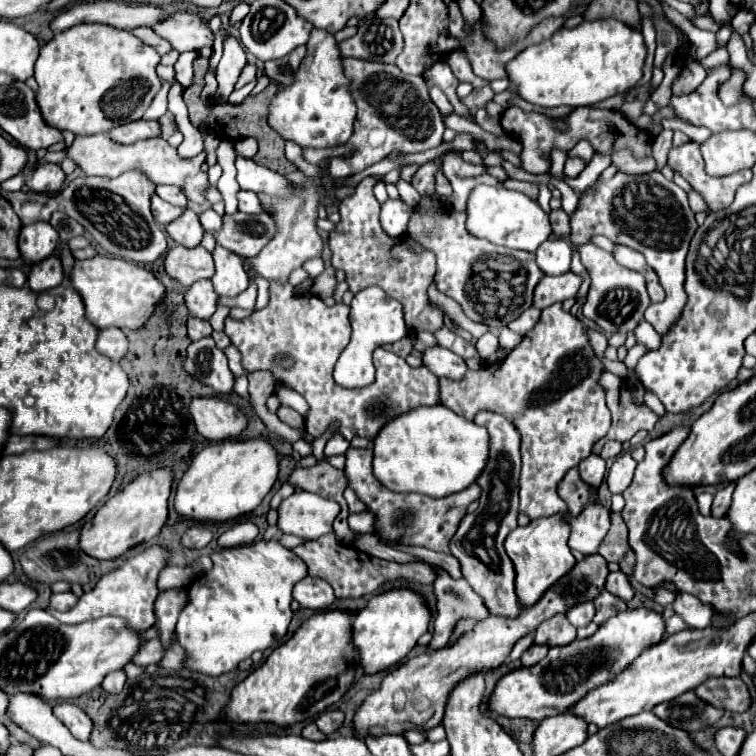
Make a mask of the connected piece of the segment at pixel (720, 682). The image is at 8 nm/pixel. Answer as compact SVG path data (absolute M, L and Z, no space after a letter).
M710 678L706 684L694 688L694 694L706 704L726 712L746 712L752 704L748 686L742 678Z

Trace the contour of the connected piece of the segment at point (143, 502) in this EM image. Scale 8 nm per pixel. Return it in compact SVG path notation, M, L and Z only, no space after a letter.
M170 466L150 470L134 478L102 506L90 522L84 522L80 548L94 558L112 560L122 556L136 544L152 540L166 524L172 482L174 482L174 470Z

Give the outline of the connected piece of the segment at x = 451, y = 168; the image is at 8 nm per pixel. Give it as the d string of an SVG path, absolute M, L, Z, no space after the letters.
M450 150L444 158L442 158L442 170L444 176L450 180L452 184L452 196L448 200L448 208L452 208L454 212L462 212L466 208L466 200L470 194L470 188L478 186L478 184L488 184L488 186L496 186L498 180L492 178L484 166L480 164L468 164L460 158L460 154L456 154L454 150Z

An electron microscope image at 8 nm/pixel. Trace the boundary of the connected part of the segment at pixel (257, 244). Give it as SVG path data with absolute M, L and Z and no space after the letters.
M236 214L222 216L222 228L210 234L218 246L234 252L240 258L252 258L270 242L274 232L276 226L266 214Z

